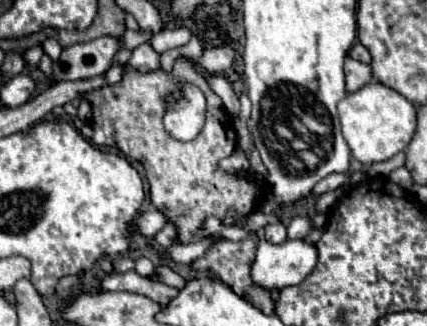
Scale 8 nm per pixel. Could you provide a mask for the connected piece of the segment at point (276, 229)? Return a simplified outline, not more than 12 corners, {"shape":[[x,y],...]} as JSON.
{"shape":[[282,222],[264,228],[266,240],[282,244],[286,240],[286,226]]}

